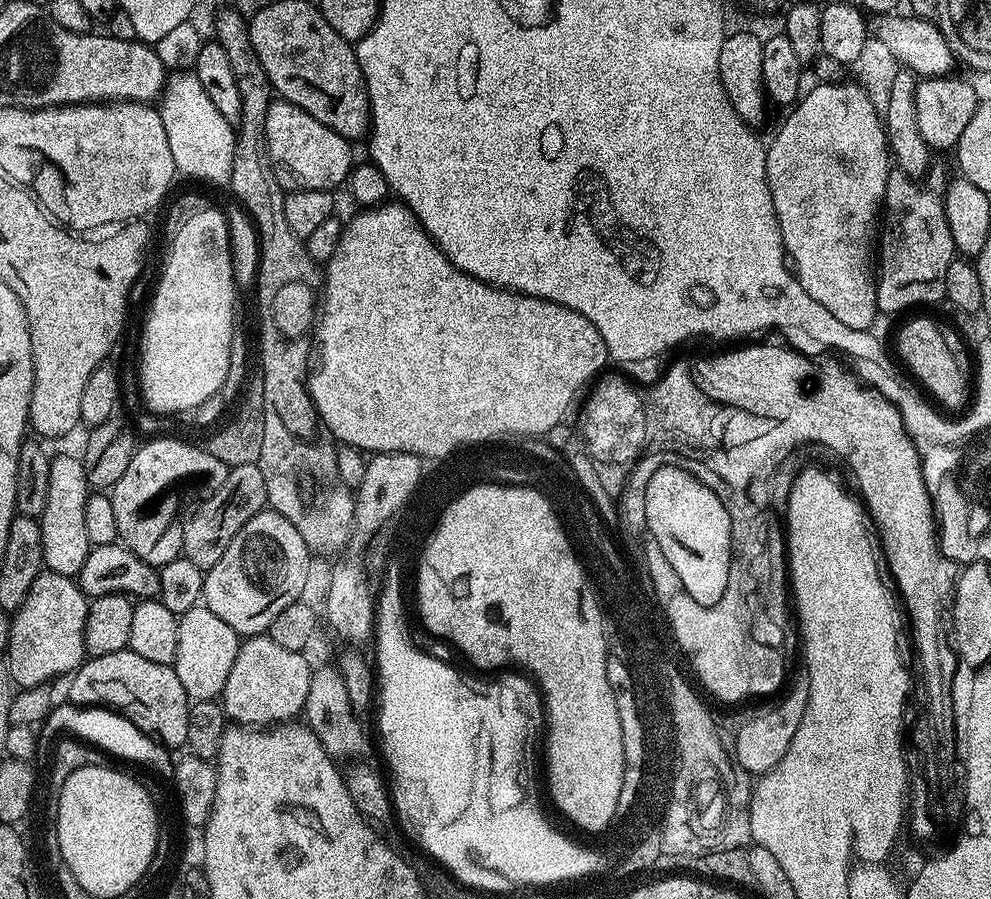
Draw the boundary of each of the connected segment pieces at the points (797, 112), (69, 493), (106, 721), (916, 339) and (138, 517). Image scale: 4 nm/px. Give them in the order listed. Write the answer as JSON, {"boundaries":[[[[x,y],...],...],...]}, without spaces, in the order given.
{"boundaries":[[[[817,83],[815,87],[810,89],[809,92],[807,89],[800,99],[796,101],[794,107],[789,111],[793,112],[785,118],[784,125],[777,130],[772,144],[770,140],[770,143],[767,145],[766,174],[768,175],[768,185],[770,186],[770,194],[774,198],[774,210],[778,218],[784,250],[791,267],[794,269],[794,275],[802,286],[802,290],[806,290],[806,294],[810,294],[810,298],[814,298],[814,302],[826,306],[826,310],[830,310],[830,314],[834,314],[834,318],[838,318],[838,322],[850,326],[850,330],[866,332],[873,327],[871,324],[875,322],[876,316],[878,317],[876,276],[874,275],[874,241],[878,236],[878,221],[882,216],[886,182],[888,181],[890,171],[890,151],[885,132],[885,122],[882,119],[881,113],[876,112],[874,102],[868,96],[867,90],[861,87],[859,83]]],[[[53,455],[51,461],[46,506],[38,517],[42,532],[42,558],[47,571],[76,578],[86,562],[90,547],[86,538],[86,498],[90,495],[90,485],[84,461],[79,455]]],[[[71,702],[63,703],[58,707],[55,705],[39,727],[37,733],[37,751],[39,753],[44,754],[46,750],[48,752],[57,739],[56,733],[64,732],[60,734],[70,733],[78,740],[92,745],[107,755],[111,756],[112,754],[132,762],[147,762],[164,778],[171,779],[175,775],[175,761],[169,749],[159,741],[153,740],[151,736],[138,730],[132,722],[119,712],[95,706],[79,706]]],[[[916,316],[913,320],[908,320],[901,326],[900,333],[896,336],[896,348],[900,351],[905,366],[916,375],[917,381],[915,380],[915,383],[941,409],[960,407],[960,409],[963,409],[970,400],[970,395],[968,396],[970,380],[962,370],[958,370],[958,362],[954,362],[953,355],[950,354],[950,346],[946,346],[945,339],[942,338],[942,332],[941,325],[935,324],[930,317]]],[[[164,438],[149,439],[147,441],[149,442],[149,444],[141,443],[139,447],[137,447],[136,453],[132,455],[132,457],[130,458],[130,466],[126,466],[126,471],[123,472],[122,478],[118,478],[118,482],[110,489],[112,505],[114,506],[114,519],[115,523],[118,526],[119,543],[123,544],[125,548],[131,550],[132,553],[135,554],[135,556],[137,556],[138,558],[142,558],[142,562],[146,562],[147,564],[151,565],[152,565],[152,546],[154,546],[154,540],[158,538],[158,534],[162,533],[160,532],[160,524],[156,524],[156,522],[154,522],[154,518],[156,518],[154,514],[150,514],[150,516],[148,516],[148,514],[138,514],[138,512],[142,510],[142,506],[144,506],[144,504],[146,504],[146,502],[148,502],[150,498],[182,498],[182,494],[190,494],[190,486],[192,486],[192,482],[194,482],[194,480],[200,480],[198,476],[194,476],[194,472],[196,472],[196,470],[208,470],[208,468],[214,468],[214,472],[216,472],[216,466],[218,466],[218,472],[229,472],[230,469],[229,465],[223,464],[222,462],[218,462],[218,458],[214,458],[214,454],[210,454],[207,450],[207,447],[200,446],[200,448],[195,448],[194,445],[183,444],[183,442],[180,440],[160,440],[160,439]]]]}

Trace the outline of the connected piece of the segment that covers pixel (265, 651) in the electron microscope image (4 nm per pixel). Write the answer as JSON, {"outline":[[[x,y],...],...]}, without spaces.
{"outline":[[[267,634],[249,636],[241,643],[238,658],[234,658],[234,666],[230,666],[230,675],[226,678],[226,686],[222,693],[224,715],[236,726],[247,726],[263,730],[269,726],[292,722],[304,711],[304,703],[310,694],[313,665],[308,665],[304,652],[285,650],[278,646]]]}

